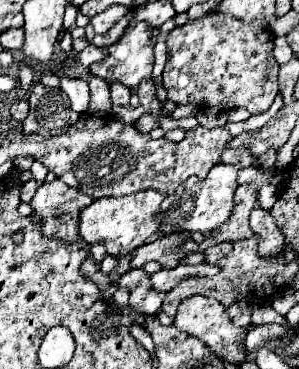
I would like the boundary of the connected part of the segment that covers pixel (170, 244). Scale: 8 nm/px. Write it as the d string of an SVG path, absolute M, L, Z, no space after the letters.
M164 236L158 238L150 244L142 244L138 248L134 248L132 252L128 252L126 256L130 256L130 268L142 268L146 262L156 260L160 262L164 268L174 268L178 266L180 258L176 254L178 244L182 244L186 238L178 238L178 236Z

